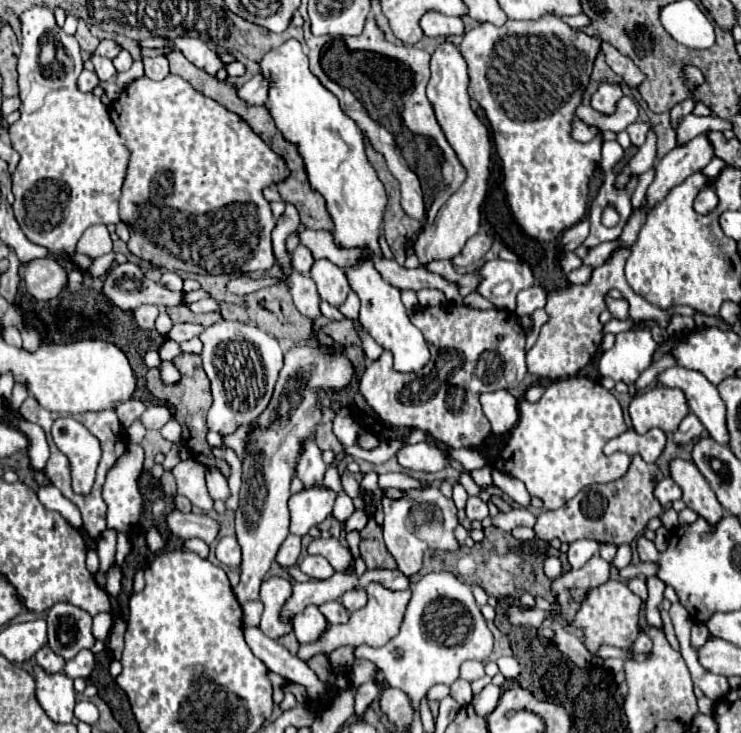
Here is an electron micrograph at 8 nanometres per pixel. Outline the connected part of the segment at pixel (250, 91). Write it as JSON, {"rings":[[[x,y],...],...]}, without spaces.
{"rings":[[[254,76],[242,88],[238,88],[238,96],[248,106],[264,106],[268,98],[268,82],[262,76]]]}

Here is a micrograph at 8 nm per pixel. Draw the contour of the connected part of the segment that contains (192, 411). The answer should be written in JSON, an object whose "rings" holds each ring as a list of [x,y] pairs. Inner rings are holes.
{"rings":[[[180,354],[176,356],[174,360],[174,366],[178,368],[180,372],[180,380],[176,384],[164,384],[162,380],[162,374],[160,374],[160,368],[152,368],[148,370],[146,374],[146,386],[148,390],[152,392],[152,396],[156,398],[166,398],[168,404],[174,404],[174,418],[180,422],[182,426],[182,442],[188,446],[190,454],[194,460],[198,460],[200,464],[206,464],[206,466],[216,466],[222,470],[224,476],[230,476],[230,464],[224,462],[224,460],[216,460],[212,456],[212,450],[210,450],[210,444],[206,440],[206,432],[208,432],[208,426],[206,426],[206,412],[212,404],[212,396],[210,396],[210,382],[202,370],[202,360],[198,354]]]}

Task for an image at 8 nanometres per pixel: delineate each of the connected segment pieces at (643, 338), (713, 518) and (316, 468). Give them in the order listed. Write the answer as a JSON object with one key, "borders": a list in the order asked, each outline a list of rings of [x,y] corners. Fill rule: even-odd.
{"borders":[[[[632,330],[616,334],[616,342],[610,350],[602,350],[598,360],[598,374],[612,380],[634,382],[640,372],[650,366],[650,358],[656,350],[656,342],[650,330]]],[[[672,458],[670,476],[682,488],[684,504],[692,508],[698,516],[706,518],[710,524],[716,524],[724,516],[724,508],[716,500],[716,494],[712,492],[710,484],[692,462],[682,458]]],[[[308,438],[308,442],[300,446],[300,462],[296,466],[296,472],[306,488],[310,488],[312,484],[322,484],[326,464],[322,460],[322,452],[316,446],[314,438]]]]}

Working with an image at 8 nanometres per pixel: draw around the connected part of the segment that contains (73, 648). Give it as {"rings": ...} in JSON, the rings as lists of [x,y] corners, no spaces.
{"rings":[[[72,604],[52,606],[46,622],[48,646],[64,660],[74,658],[84,648],[92,648],[96,642],[92,636],[92,618]]]}

